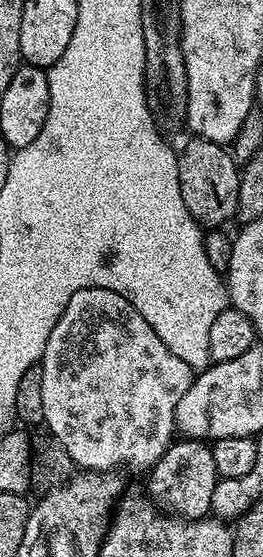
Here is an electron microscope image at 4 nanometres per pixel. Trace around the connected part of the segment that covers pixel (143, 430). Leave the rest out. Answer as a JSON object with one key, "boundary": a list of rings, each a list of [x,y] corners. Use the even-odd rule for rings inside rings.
{"boundary":[[[82,288],[82,292],[74,292],[70,296],[70,304],[66,304],[66,312],[58,316],[58,324],[54,324],[54,332],[50,332],[50,340],[46,340],[46,352],[39,361],[42,368],[42,412],[44,413],[43,425],[48,426],[48,430],[53,434],[55,445],[81,471],[119,471],[119,466],[129,466],[132,470],[147,471],[155,462],[167,452],[168,447],[174,441],[174,435],[177,433],[175,409],[178,408],[178,402],[185,396],[187,389],[190,388],[194,379],[192,367],[186,364],[186,360],[178,360],[162,340],[158,340],[158,332],[146,324],[146,320],[118,292],[107,290],[106,288]]]}

